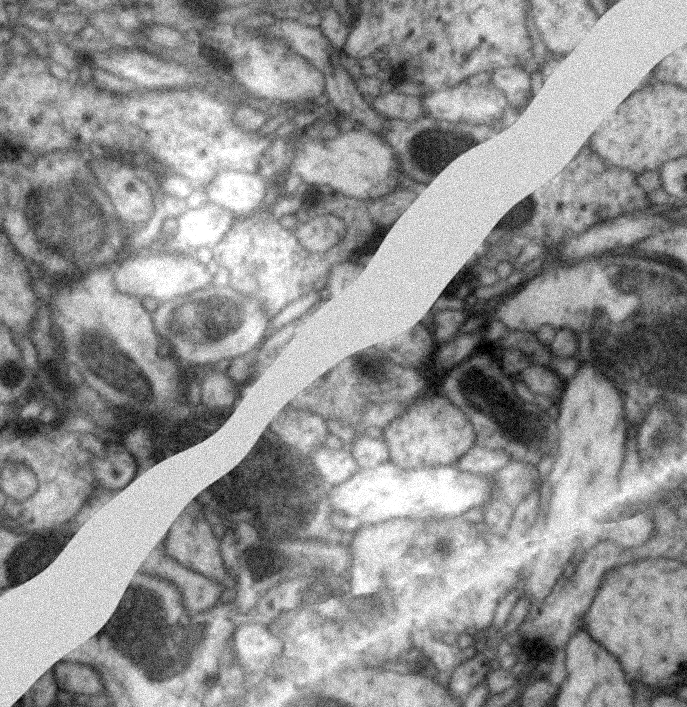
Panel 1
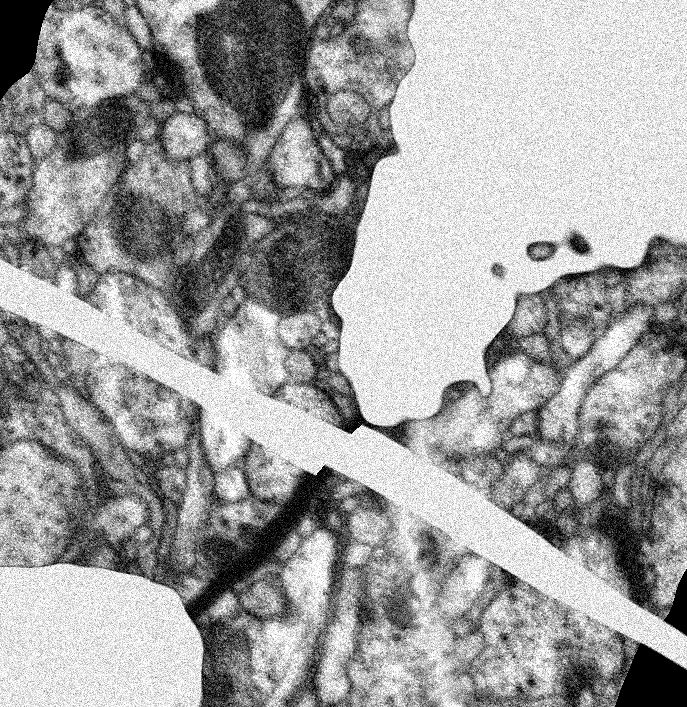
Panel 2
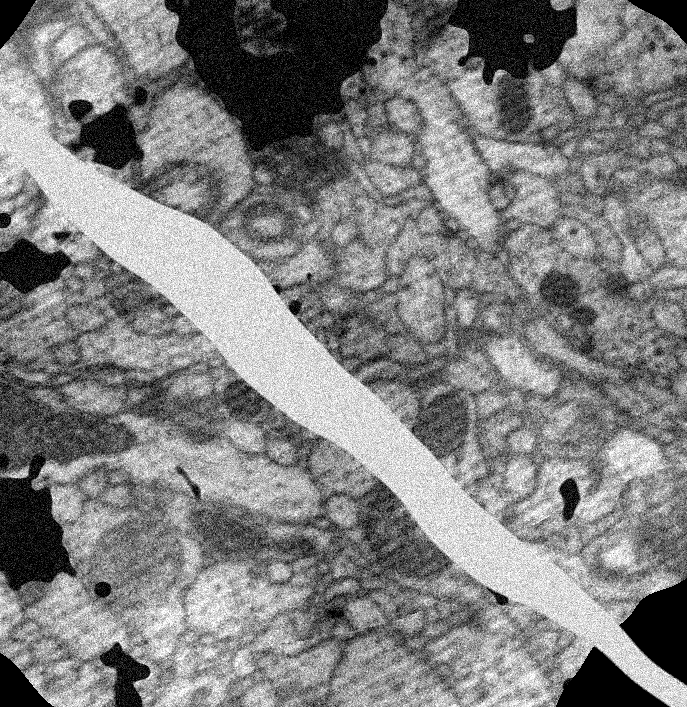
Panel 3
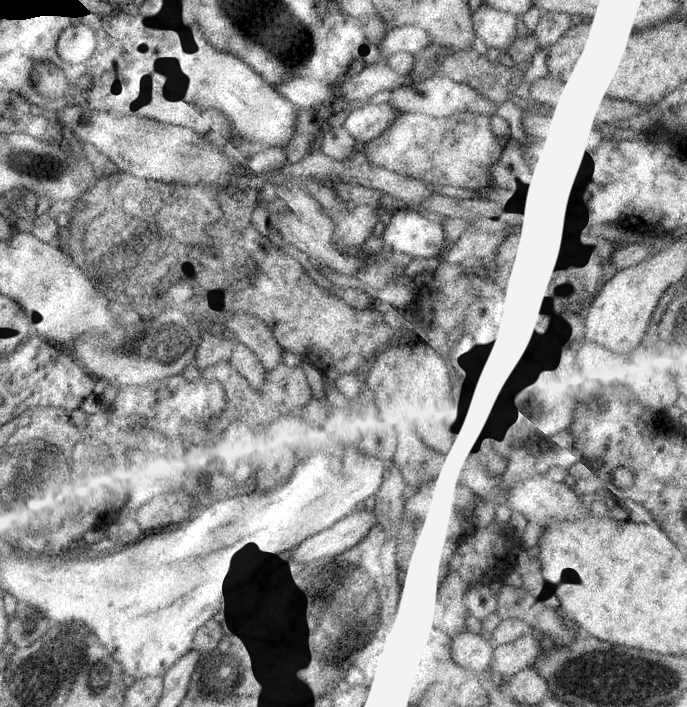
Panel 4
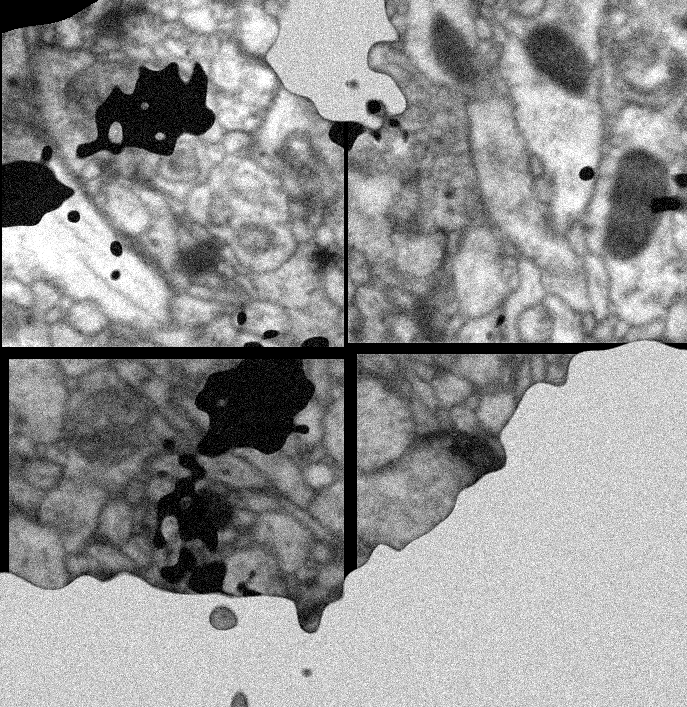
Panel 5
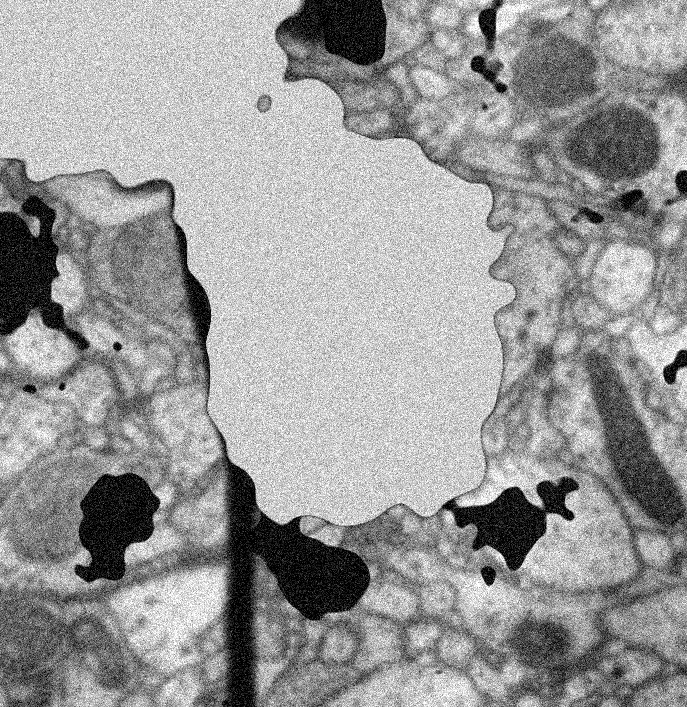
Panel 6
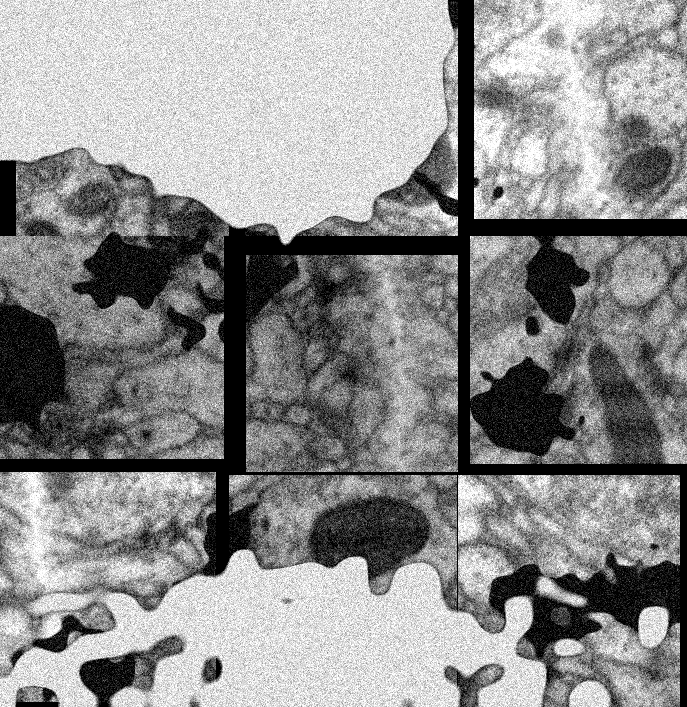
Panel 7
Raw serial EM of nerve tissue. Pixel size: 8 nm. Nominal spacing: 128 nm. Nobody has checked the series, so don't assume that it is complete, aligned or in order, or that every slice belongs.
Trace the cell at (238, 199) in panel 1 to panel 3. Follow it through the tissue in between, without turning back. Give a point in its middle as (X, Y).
(393, 147)

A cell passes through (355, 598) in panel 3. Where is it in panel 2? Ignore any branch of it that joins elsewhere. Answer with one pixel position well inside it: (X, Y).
(118, 519)

